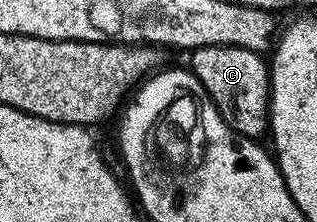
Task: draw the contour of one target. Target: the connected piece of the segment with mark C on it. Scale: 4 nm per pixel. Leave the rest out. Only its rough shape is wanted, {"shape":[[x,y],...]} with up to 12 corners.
{"shape":[[201,46],[189,58],[222,119],[261,139],[270,67],[259,51]]}

